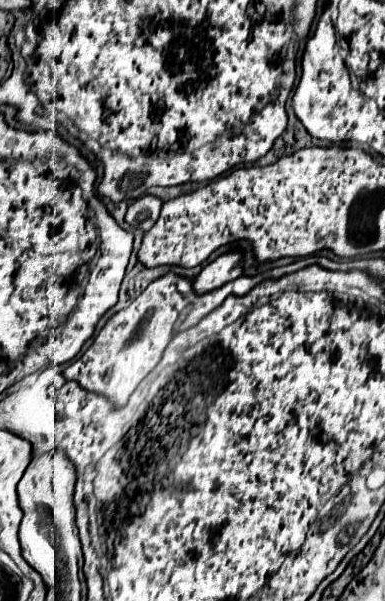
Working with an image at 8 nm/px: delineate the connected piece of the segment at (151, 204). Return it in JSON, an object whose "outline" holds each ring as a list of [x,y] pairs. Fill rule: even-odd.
{"outline":[[[144,195],[128,205],[126,223],[130,223],[132,227],[138,227],[142,231],[148,231],[158,219],[160,207],[162,207],[162,199],[158,199],[154,195]]]}

